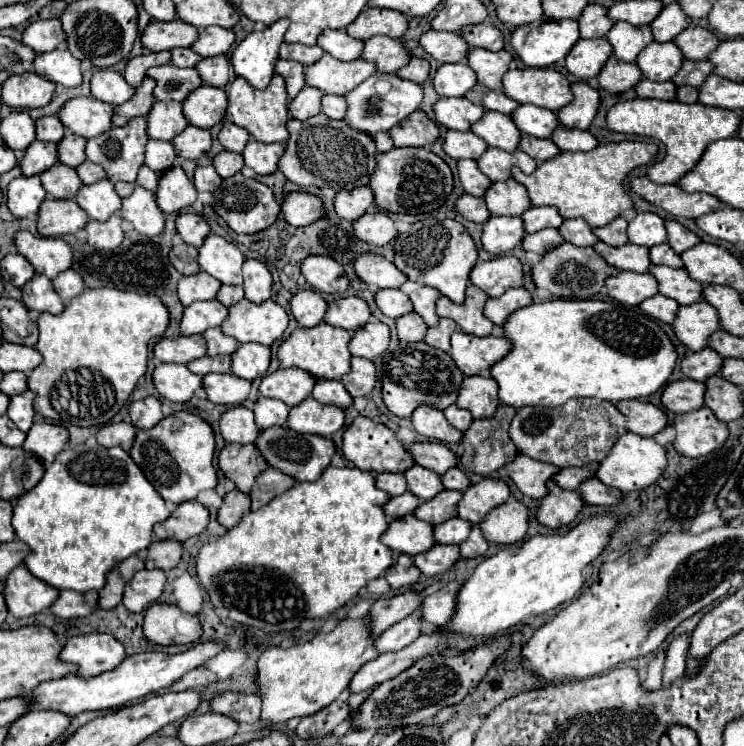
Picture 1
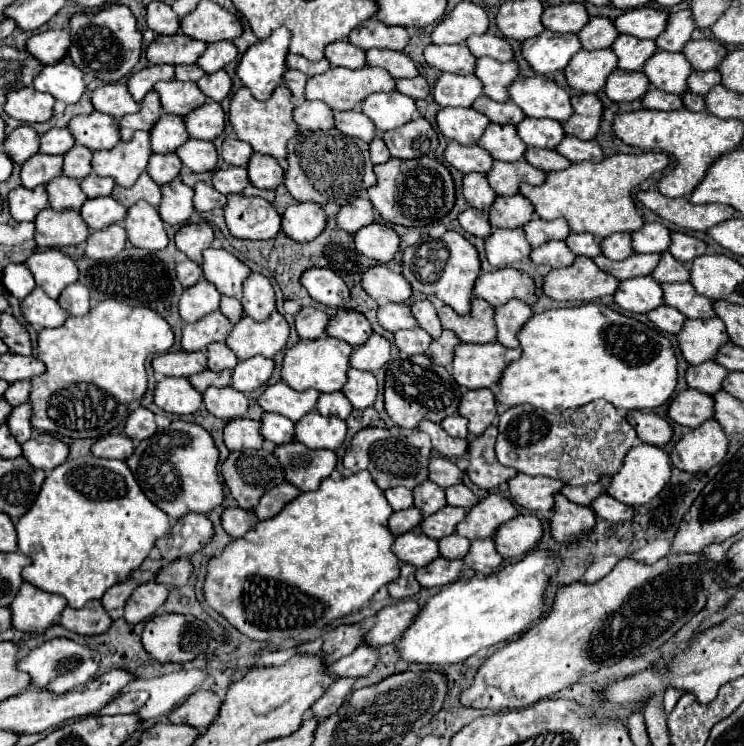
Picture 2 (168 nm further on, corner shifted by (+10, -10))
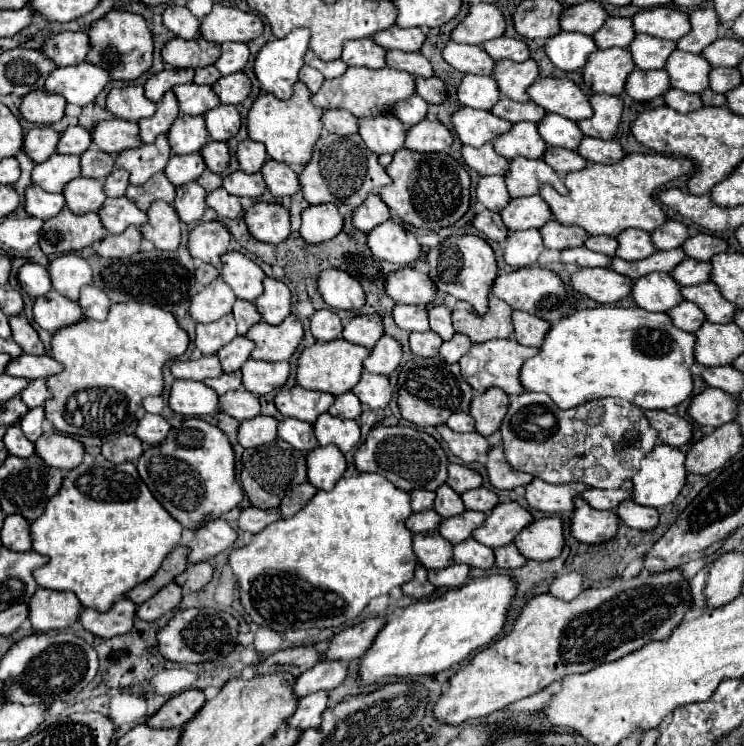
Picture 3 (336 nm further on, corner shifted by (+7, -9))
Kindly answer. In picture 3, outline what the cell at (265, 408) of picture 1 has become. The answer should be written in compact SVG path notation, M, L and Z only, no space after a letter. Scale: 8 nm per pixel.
M283 418L277 428L277 436L285 442L289 442L295 450L313 450L317 446L315 434L313 434L313 424L295 420L295 418Z

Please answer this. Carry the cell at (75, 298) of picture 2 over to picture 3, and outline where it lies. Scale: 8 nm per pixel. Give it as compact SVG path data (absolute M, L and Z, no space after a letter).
M83 286L81 288L81 296L79 296L79 306L83 310L85 318L93 318L93 320L103 320L107 316L109 310L109 298L105 296L105 292L97 286Z

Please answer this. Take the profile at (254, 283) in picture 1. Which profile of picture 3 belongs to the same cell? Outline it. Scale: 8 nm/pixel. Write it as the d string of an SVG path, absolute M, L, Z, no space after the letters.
M265 278L263 294L255 300L255 308L267 324L279 324L291 314L291 292L281 280Z

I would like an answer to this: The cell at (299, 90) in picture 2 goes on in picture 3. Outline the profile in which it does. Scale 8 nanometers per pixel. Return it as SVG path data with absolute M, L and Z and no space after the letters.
M303 66L301 72L299 72L299 80L301 80L303 84L307 84L307 88L309 88L311 94L315 94L325 78L323 78L323 74L321 74L319 70L315 70L315 68L311 68L311 66Z

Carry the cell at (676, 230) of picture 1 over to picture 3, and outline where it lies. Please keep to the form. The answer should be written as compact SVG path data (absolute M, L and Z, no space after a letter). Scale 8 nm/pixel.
M695 234L695 236L687 238L681 248L683 248L685 256L689 256L689 258L709 262L715 254L725 252L727 244L725 244L723 238L717 238L717 236L711 236L711 234Z

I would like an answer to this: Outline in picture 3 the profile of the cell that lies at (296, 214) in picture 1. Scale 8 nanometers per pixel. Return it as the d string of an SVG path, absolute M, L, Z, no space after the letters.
M315 204L307 206L303 212L303 222L299 234L309 244L319 244L335 238L343 228L343 216L335 204Z

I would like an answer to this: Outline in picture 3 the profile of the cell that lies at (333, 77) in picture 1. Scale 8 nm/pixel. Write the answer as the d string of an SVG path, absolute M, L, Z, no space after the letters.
M347 68L341 78L325 80L321 90L311 96L311 102L323 110L327 108L345 108L351 114L359 116L379 116L387 114L397 100L405 100L415 92L415 76L399 72L393 68L369 70L369 68Z

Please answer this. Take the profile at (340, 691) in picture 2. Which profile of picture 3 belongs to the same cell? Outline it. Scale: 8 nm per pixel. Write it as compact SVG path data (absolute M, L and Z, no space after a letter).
M317 692L317 694L309 694L305 698L299 700L297 712L289 718L289 726L307 730L307 728L317 728L321 724L321 714L327 708L327 692Z

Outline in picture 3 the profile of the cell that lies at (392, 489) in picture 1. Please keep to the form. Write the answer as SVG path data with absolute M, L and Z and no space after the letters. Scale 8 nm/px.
M413 490L413 492L409 492L409 496L411 496L411 510L413 512L431 508L433 500L435 500L435 494L429 490Z

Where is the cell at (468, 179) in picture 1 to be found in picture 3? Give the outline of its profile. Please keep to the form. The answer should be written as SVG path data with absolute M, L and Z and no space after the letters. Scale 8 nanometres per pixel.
M481 176L475 186L475 196L485 208L493 212L501 212L511 198L503 176Z

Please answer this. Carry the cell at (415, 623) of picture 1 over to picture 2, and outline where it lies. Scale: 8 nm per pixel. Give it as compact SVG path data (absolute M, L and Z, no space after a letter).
M358 645L354 649L354 653L338 659L332 665L328 665L326 667L326 673L332 675L332 677L338 677L338 679L342 679L342 677L356 679L356 677L368 675L372 671L372 667L376 665L376 661L378 661L376 651L370 651L370 647Z

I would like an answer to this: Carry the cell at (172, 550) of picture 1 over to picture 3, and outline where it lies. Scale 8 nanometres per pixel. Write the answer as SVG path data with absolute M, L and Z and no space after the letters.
M197 562L189 564L187 570L175 578L175 582L185 590L201 590L211 580L211 574L213 574L211 562Z

